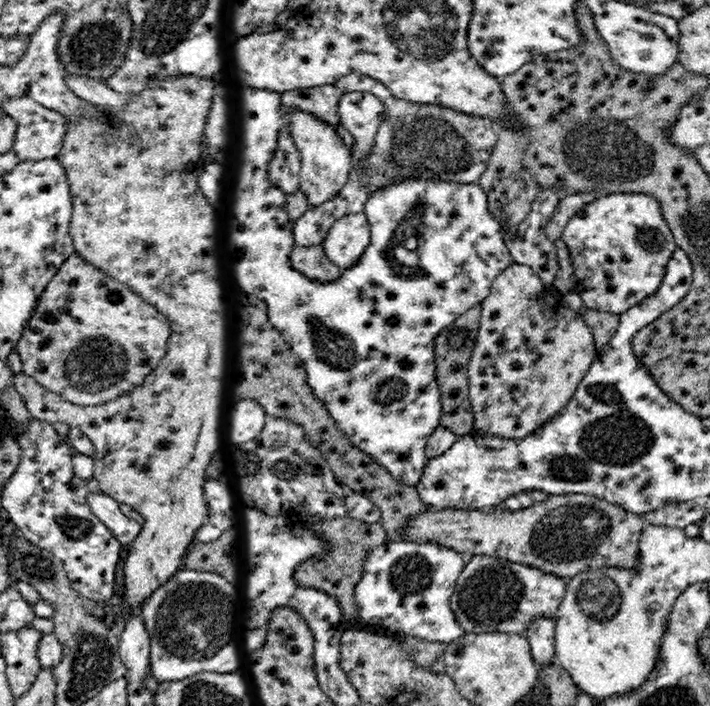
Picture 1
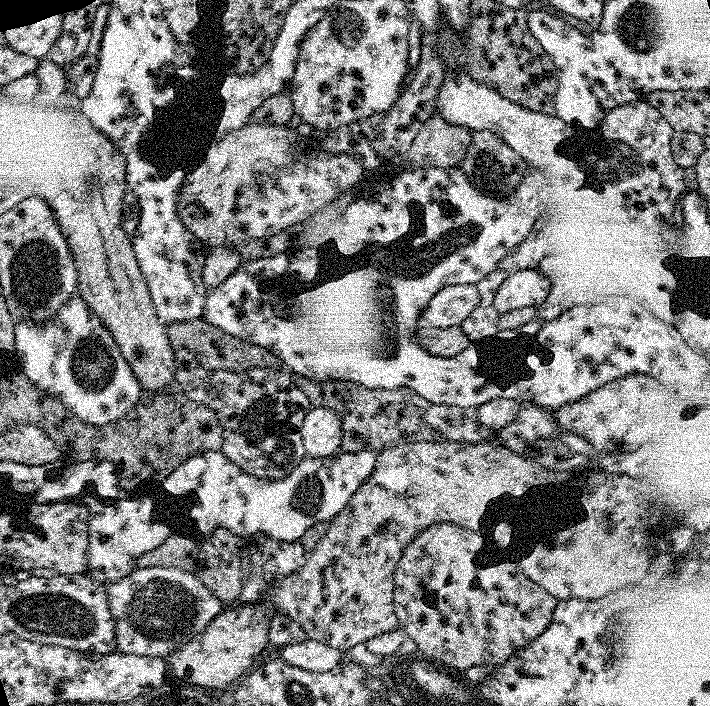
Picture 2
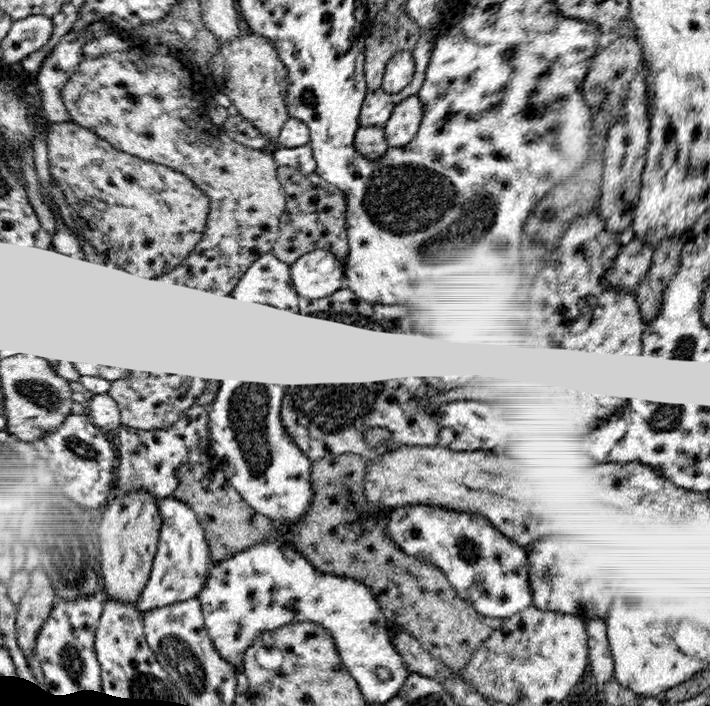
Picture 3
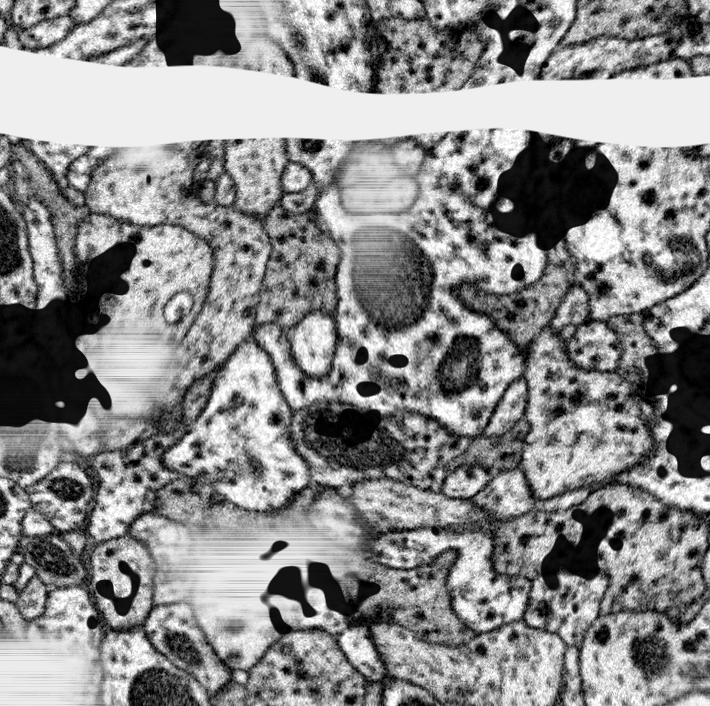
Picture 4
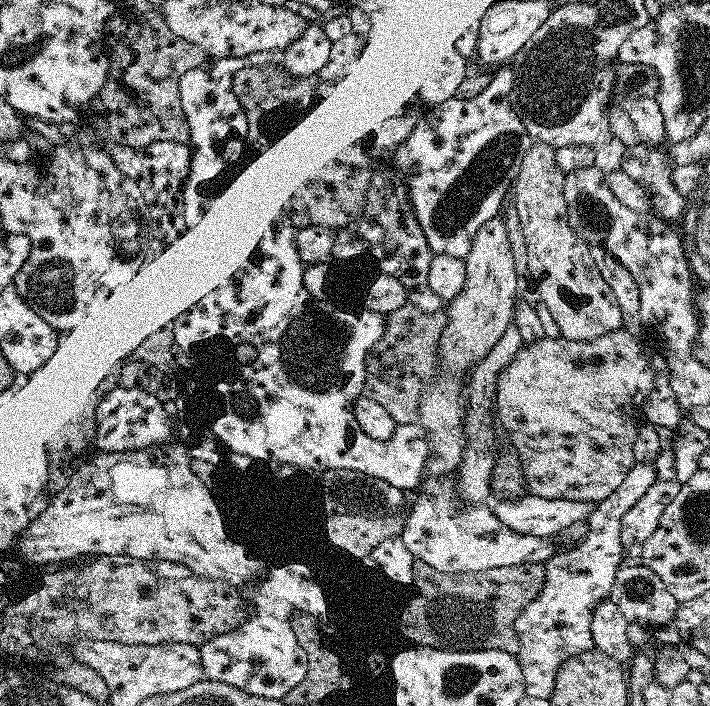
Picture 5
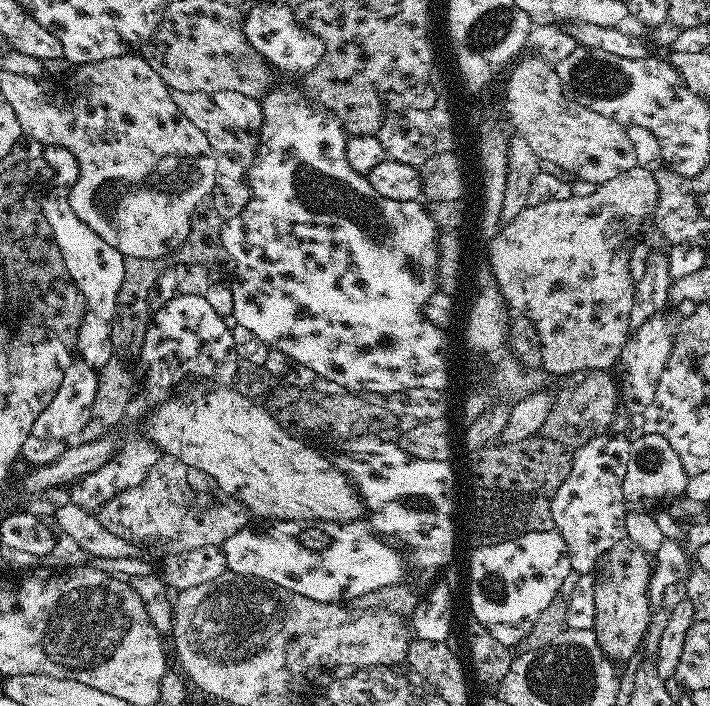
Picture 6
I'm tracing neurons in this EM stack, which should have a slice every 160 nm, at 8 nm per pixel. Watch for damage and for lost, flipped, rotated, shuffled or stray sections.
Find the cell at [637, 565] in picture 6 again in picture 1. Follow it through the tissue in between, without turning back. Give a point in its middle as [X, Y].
[139, 221]

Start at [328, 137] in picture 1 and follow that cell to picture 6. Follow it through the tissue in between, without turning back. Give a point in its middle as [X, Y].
[364, 152]

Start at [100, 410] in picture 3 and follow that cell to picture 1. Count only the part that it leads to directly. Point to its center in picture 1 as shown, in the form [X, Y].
[108, 509]

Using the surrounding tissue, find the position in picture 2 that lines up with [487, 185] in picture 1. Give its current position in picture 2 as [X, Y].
[454, 166]

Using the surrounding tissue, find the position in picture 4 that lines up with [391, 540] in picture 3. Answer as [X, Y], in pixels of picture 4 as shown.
[393, 559]

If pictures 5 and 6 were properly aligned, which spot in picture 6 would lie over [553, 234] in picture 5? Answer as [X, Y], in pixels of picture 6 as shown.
[558, 100]

